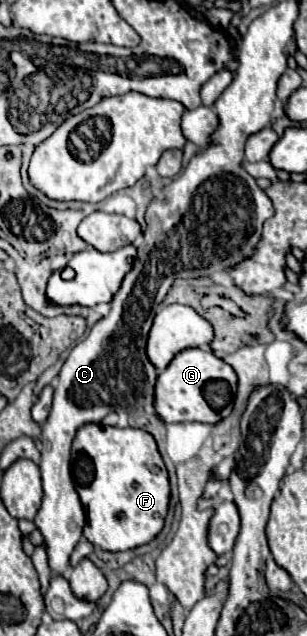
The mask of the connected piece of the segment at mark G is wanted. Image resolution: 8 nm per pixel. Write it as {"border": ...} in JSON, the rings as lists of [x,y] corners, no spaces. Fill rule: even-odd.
{"border":[[[185,349],[175,355],[163,373],[157,377],[155,409],[165,423],[217,423],[233,409],[237,393],[237,375],[231,365],[215,357],[211,349]]]}

